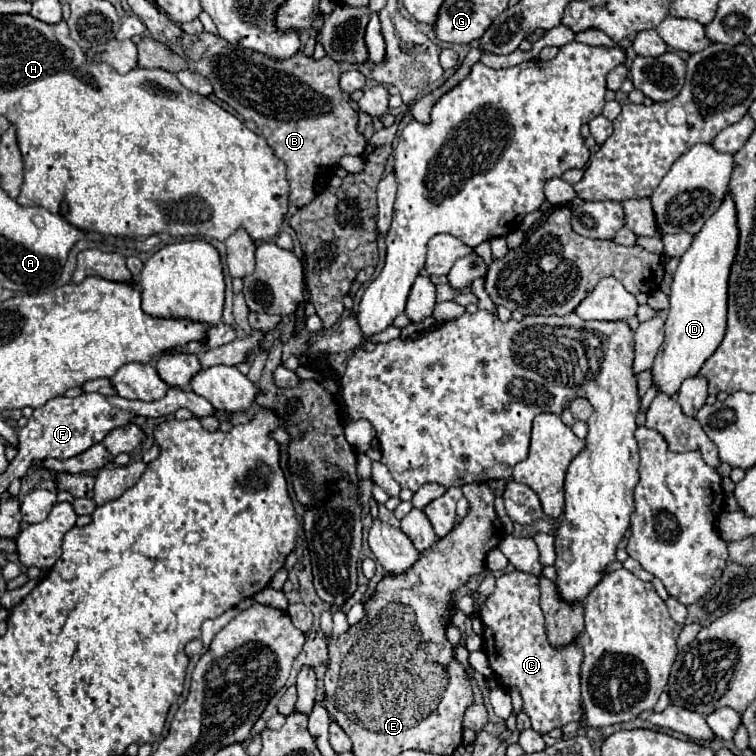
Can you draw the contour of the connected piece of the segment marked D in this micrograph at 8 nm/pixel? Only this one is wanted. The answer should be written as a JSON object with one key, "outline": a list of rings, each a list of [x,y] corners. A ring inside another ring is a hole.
{"outline":[[[731,192],[725,196],[719,210],[705,220],[699,234],[693,236],[689,250],[681,256],[677,272],[673,274],[669,294],[669,316],[665,322],[665,342],[657,352],[651,368],[655,384],[667,392],[677,394],[681,382],[701,370],[705,360],[717,350],[727,330],[727,282],[731,264],[735,262],[735,248],[739,244],[737,212]]]}

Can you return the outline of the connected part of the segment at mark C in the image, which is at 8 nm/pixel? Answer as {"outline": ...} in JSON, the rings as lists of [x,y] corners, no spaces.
{"outline":[[[521,570],[501,574],[497,578],[495,590],[481,604],[479,610],[483,622],[483,638],[487,642],[487,632],[495,642],[495,654],[487,652],[489,666],[499,678],[499,684],[507,690],[517,688],[523,698],[523,712],[531,718],[533,730],[547,734],[553,728],[563,728],[565,724],[581,718],[581,662],[583,650],[575,644],[567,648],[551,648],[547,644],[545,620],[539,608],[539,578]]]}

